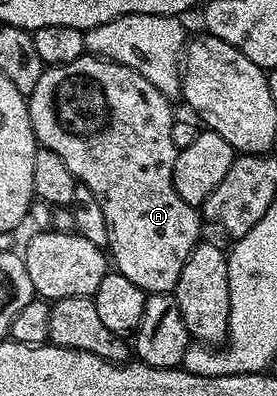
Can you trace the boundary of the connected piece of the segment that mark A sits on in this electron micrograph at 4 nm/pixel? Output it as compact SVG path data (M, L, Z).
M84 55L78 57L73 63L44 68L41 79L37 79L37 87L33 87L33 91L27 97L27 110L29 111L31 126L35 132L36 142L42 148L61 155L65 167L69 167L69 171L74 175L76 182L89 187L89 191L93 191L93 195L97 195L97 203L101 203L101 211L105 214L105 227L109 227L107 249L114 268L121 275L125 275L125 279L137 283L137 287L141 287L144 293L148 295L171 293L174 290L177 279L181 279L181 267L185 267L189 255L201 241L201 237L199 237L200 210L194 205L185 203L185 199L181 199L181 195L177 195L177 191L173 187L173 167L175 166L175 154L177 152L173 143L173 127L177 120L177 114L171 110L171 105L172 102L169 98L161 91L157 91L157 87L153 87L153 83L149 83L149 79L145 79L145 75L137 75L137 71L133 71L129 67L94 55Z

